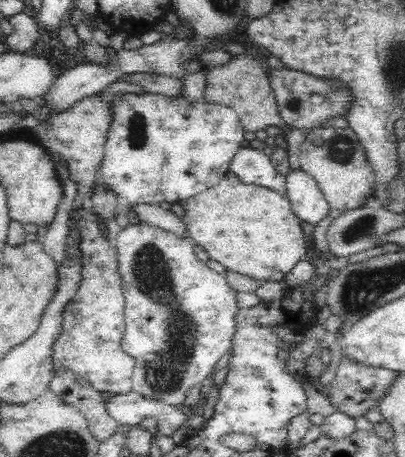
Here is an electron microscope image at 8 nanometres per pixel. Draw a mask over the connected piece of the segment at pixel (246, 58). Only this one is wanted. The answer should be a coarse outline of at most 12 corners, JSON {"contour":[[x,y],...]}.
{"contour":[[244,52],[211,65],[203,99],[245,132],[282,122],[269,72]]}

